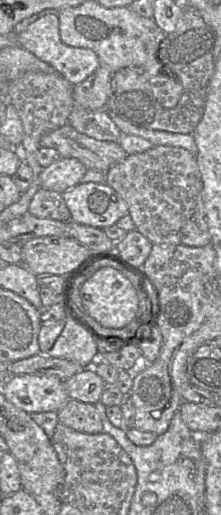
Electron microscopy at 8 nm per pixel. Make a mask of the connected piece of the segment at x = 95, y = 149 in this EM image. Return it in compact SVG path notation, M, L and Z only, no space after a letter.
M69 124L43 135L40 146L53 148L60 153L61 158L78 159L87 169L104 173L128 156L118 142L96 140Z

